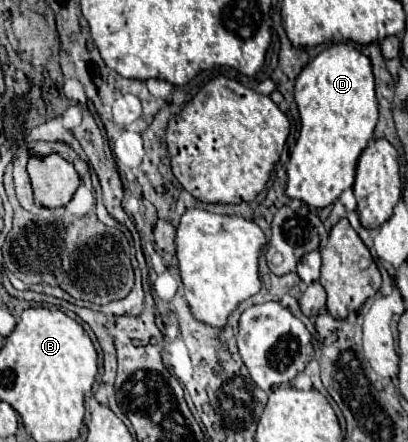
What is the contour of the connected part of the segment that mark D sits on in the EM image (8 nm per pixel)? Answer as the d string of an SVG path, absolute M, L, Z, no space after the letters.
M337 42L327 46L297 76L295 102L301 116L301 132L291 152L291 162L287 168L289 174L287 196L299 198L315 208L325 208L333 204L343 190L353 186L359 154L373 138L373 128L377 124L377 100L375 100L375 80L373 80L371 60L347 42Z

